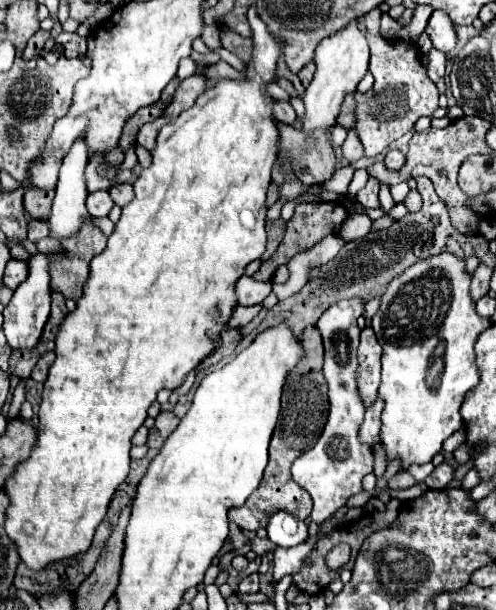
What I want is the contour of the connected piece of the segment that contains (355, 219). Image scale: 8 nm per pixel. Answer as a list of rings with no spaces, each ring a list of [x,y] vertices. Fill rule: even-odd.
[[[352,212],[352,214],[346,218],[346,222],[344,222],[344,226],[342,226],[342,230],[340,230],[338,236],[340,236],[342,240],[350,242],[350,240],[354,240],[354,238],[366,236],[366,234],[370,232],[370,226],[372,226],[372,220],[370,220],[366,214],[356,214],[356,212]]]

